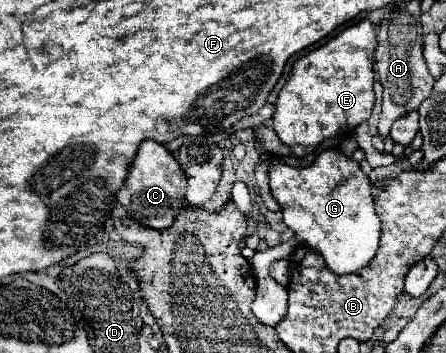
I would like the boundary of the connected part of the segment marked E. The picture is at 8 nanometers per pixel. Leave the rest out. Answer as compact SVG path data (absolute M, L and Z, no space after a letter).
M362 20L294 62L272 116L272 128L292 155L312 153L326 138L348 134L370 118L374 106L374 48L374 26L370 20Z

